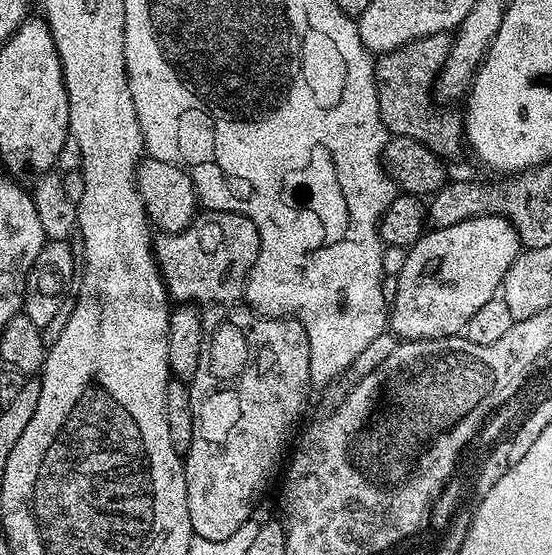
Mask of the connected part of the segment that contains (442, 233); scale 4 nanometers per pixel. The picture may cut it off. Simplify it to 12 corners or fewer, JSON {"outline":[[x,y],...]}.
{"outline":[[497,214],[428,229],[389,306],[409,342],[458,335],[520,252]]}

